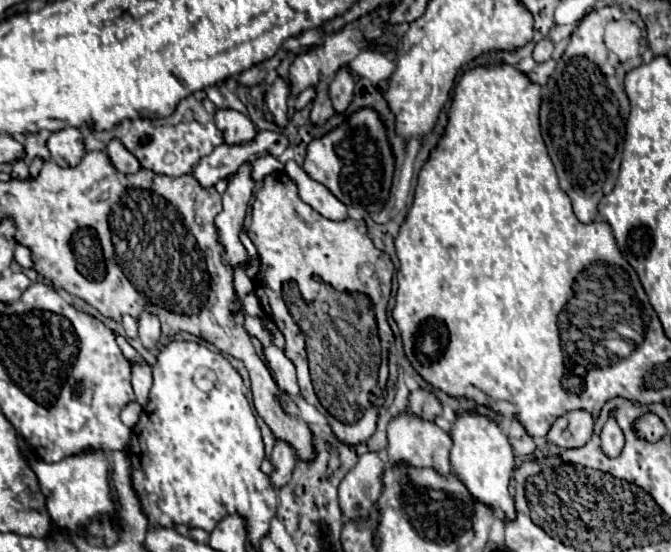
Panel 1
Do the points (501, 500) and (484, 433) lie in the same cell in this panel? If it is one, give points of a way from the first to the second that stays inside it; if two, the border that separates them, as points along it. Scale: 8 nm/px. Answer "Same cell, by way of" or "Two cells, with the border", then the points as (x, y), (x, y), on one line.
Same cell, by way of (490, 467)

